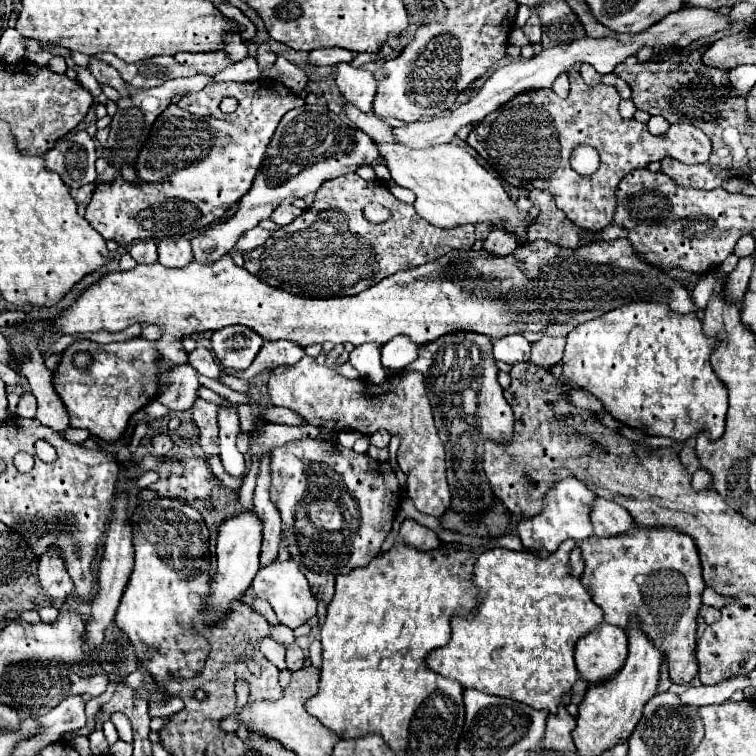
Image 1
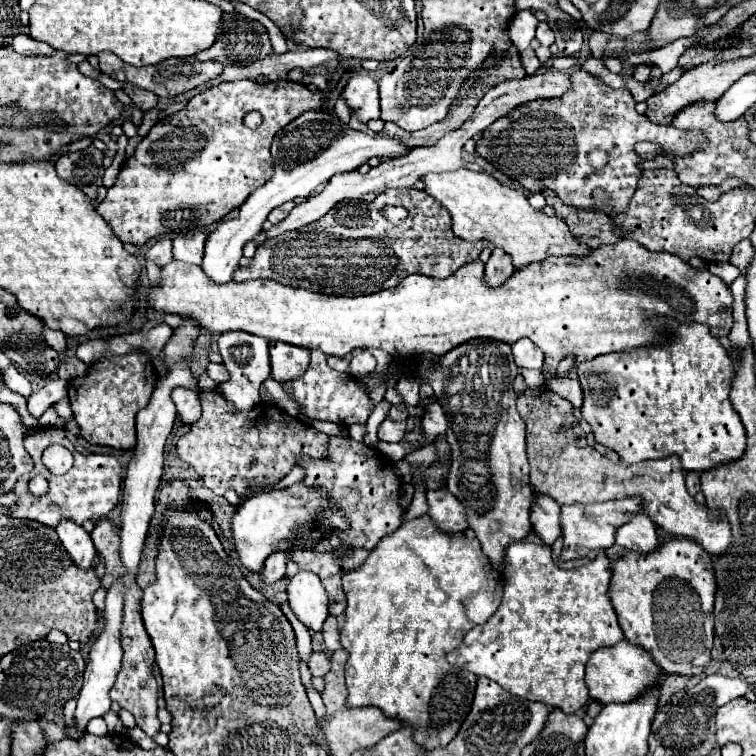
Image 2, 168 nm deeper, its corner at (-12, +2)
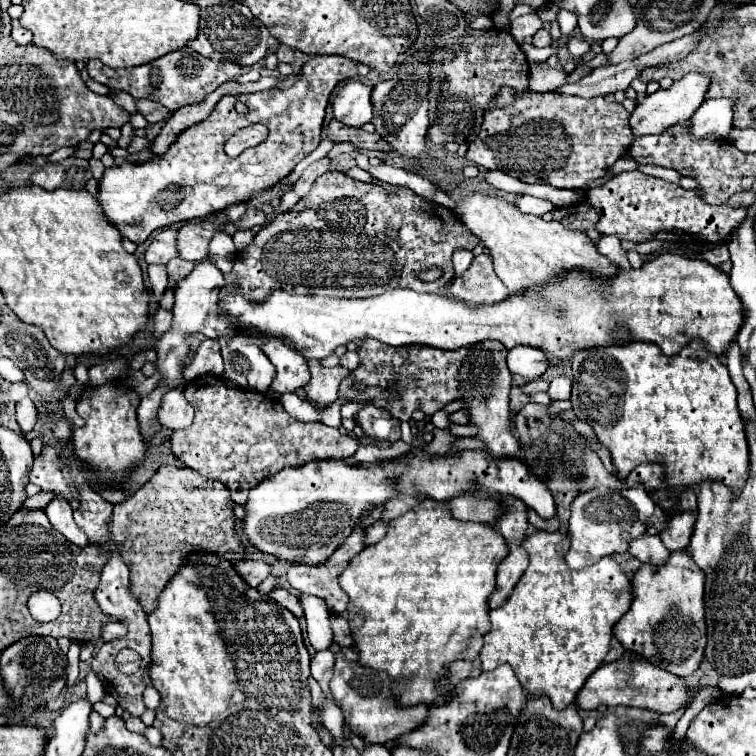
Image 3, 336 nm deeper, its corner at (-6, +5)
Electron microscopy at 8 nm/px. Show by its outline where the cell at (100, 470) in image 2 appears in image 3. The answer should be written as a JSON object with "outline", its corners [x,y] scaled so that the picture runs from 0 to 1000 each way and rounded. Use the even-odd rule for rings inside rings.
{"outline":[[[61,589],[53,599],[53,604],[48,607],[45,612],[45,620],[40,623],[40,636],[48,639],[56,649],[71,649],[74,657],[82,657],[82,660],[95,660],[98,652],[90,647],[87,642],[87,634],[85,634],[85,626],[79,620],[79,612],[77,612],[77,599],[69,589]]]}

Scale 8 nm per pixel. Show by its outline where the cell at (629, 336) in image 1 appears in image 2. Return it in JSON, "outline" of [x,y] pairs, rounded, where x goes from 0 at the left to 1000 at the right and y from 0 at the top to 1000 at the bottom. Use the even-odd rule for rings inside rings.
{"outline":[[[862,418],[860,429],[878,442],[878,452],[847,458],[831,466],[810,466],[765,481],[765,503],[772,516],[770,553],[783,563],[791,587],[817,598],[828,614],[852,606],[899,603],[905,622],[934,624],[955,611],[984,601],[987,571],[976,545],[968,540],[963,519],[968,508],[968,474],[934,429],[899,429],[884,418]],[[783,508],[794,508],[783,513]]]}

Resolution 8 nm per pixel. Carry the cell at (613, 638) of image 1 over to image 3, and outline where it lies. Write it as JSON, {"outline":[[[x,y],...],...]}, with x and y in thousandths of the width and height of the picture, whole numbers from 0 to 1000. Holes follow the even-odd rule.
{"outline":[[[825,864],[823,872],[791,882],[778,901],[772,903],[772,911],[765,914],[762,933],[767,938],[788,938],[791,933],[833,933],[833,935],[849,935],[868,943],[892,943],[902,935],[907,935],[915,927],[913,909],[902,896],[894,896],[878,885],[870,885],[854,872],[839,869],[833,864]]]}

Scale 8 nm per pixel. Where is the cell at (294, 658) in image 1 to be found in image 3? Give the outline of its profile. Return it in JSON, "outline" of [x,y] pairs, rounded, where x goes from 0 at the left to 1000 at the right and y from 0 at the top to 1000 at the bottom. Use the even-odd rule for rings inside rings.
{"outline":[[[421,861],[413,869],[413,896],[423,903],[429,922],[437,925],[437,927],[442,927],[437,909],[434,909],[437,896],[439,896],[439,882],[442,882],[442,864],[439,861]]]}

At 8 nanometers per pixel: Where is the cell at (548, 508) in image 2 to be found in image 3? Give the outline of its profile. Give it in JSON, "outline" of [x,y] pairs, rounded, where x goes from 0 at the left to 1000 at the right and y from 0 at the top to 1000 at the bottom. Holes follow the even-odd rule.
{"outline":[[[616,594],[601,602],[548,602],[548,604],[526,604],[516,610],[497,610],[497,612],[476,612],[460,615],[447,607],[429,607],[429,610],[410,610],[397,618],[381,618],[347,636],[341,644],[331,647],[328,665],[323,668],[325,684],[320,689],[323,705],[331,718],[336,718],[347,731],[365,734],[373,742],[386,745],[431,745],[437,731],[447,726],[455,713],[468,702],[479,679],[492,676],[500,668],[508,668],[521,655],[548,655],[548,657],[569,657],[574,663],[590,663],[601,657],[601,652],[622,652],[622,642],[632,642],[632,647],[643,647],[648,655],[677,655],[696,665],[696,671],[706,673],[714,684],[728,687],[735,681],[735,668],[730,652],[720,636],[712,636],[690,607],[680,610],[653,610],[653,604],[643,604],[638,594]]]}

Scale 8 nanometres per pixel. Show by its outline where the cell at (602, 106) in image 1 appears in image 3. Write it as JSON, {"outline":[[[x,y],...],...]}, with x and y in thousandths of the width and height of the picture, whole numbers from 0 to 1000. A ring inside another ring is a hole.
{"outline":[[[693,120],[685,123],[680,139],[648,139],[643,144],[638,173],[632,176],[630,187],[619,192],[616,210],[635,224],[661,224],[669,231],[683,234],[693,242],[722,242],[735,250],[772,250],[786,237],[804,231],[807,221],[833,194],[839,179],[831,165],[831,155],[833,149],[823,139],[804,136],[796,128],[770,131],[741,123]]]}

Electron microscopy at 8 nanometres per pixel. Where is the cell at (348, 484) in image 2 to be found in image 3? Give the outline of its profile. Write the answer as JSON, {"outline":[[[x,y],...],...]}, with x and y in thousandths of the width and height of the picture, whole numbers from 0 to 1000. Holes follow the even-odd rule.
{"outline":[[[476,697],[468,700],[468,705],[455,716],[452,724],[447,724],[442,729],[442,734],[429,745],[429,747],[397,747],[397,745],[389,745],[384,747],[381,753],[381,771],[386,774],[386,779],[392,779],[397,787],[415,787],[415,790],[423,790],[431,795],[434,800],[434,808],[437,811],[452,811],[460,800],[460,787],[452,782],[452,776],[447,774],[447,763],[450,758],[458,753],[458,747],[463,745],[463,739],[468,734],[474,734],[476,729],[481,726],[481,702]]]}

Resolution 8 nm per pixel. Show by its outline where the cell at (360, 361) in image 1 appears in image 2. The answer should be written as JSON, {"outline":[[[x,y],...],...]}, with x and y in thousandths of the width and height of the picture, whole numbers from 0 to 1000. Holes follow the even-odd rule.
{"outline":[[[479,463],[476,468],[471,468],[463,476],[463,495],[481,497],[481,495],[489,495],[495,489],[495,484],[497,484],[497,474],[487,463]]]}

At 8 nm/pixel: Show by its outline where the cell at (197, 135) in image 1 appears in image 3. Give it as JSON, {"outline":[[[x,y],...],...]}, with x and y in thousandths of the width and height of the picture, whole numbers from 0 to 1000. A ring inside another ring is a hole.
{"outline":[[[418,73],[397,91],[397,102],[384,118],[362,115],[317,128],[294,128],[278,155],[246,171],[214,208],[188,218],[167,216],[138,226],[127,258],[138,287],[143,287],[161,313],[177,321],[190,321],[206,303],[238,292],[270,290],[286,279],[302,276],[304,271],[331,266],[331,261],[339,255],[352,253],[373,239],[394,213],[421,194],[429,147],[439,118],[450,107],[471,99],[474,94],[468,81],[447,73]],[[312,134],[323,134],[328,142],[325,152],[312,149]],[[333,163],[347,163],[354,168],[352,187],[323,200],[312,210],[302,208],[296,202],[296,189],[315,171]]]}

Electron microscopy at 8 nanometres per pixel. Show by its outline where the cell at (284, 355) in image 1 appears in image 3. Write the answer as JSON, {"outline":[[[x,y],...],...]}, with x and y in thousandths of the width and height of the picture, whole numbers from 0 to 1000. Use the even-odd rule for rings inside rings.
{"outline":[[[336,443],[336,451],[341,451],[341,459],[347,459],[352,472],[365,485],[365,501],[357,509],[360,517],[389,520],[410,504],[405,475],[397,467],[389,467],[389,462],[384,462],[373,451],[368,451],[368,446]]]}

